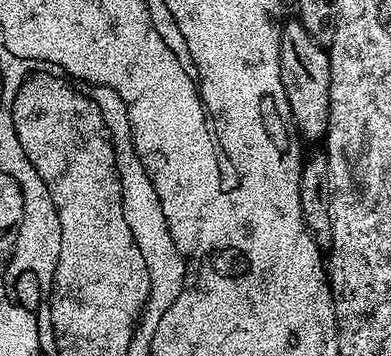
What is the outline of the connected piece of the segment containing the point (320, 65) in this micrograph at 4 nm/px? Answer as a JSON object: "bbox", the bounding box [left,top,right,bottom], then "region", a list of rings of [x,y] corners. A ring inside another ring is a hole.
{"bbox":[280,18,330,141],"region":[[[296,18],[280,29],[280,73],[282,74],[282,90],[286,90],[286,102],[290,106],[292,125],[297,130],[301,141],[323,141],[328,134],[328,119],[330,118],[330,58],[329,49],[318,43],[307,32],[306,27]]]}

